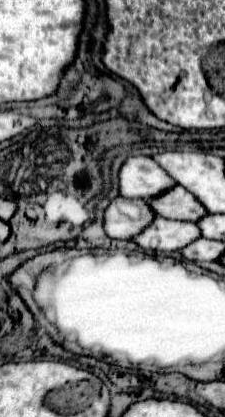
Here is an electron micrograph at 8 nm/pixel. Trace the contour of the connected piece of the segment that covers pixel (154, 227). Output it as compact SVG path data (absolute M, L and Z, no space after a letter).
M154 218L150 222L150 228L144 228L136 238L134 244L138 244L144 250L154 252L176 252L196 240L200 236L198 226L194 222L176 222L166 218Z

